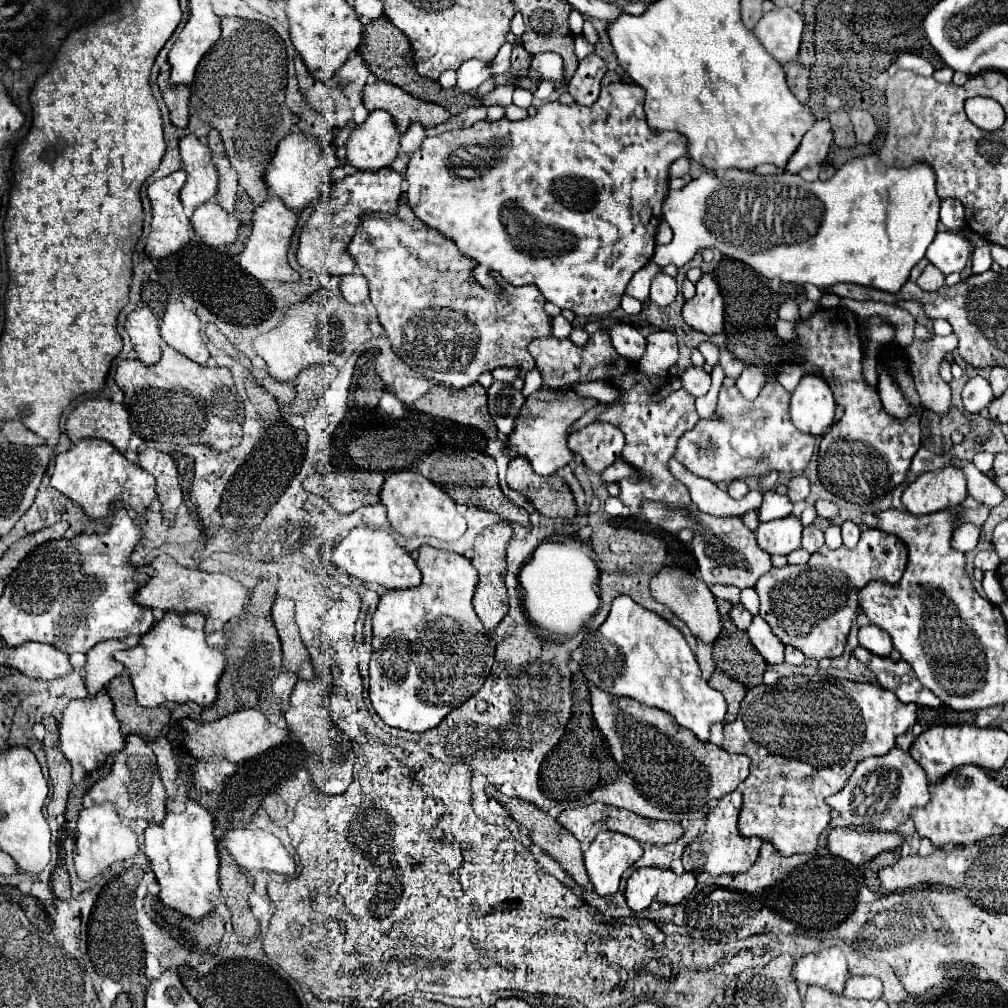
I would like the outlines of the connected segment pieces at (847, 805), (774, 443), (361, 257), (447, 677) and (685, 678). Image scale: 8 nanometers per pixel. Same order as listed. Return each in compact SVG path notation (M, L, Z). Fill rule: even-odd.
M891 749L883 757L869 757L859 761L849 783L835 795L827 797L827 805L835 809L851 827L863 831L895 831L899 823L909 817L913 807L921 807L929 801L929 785L919 763L901 749Z
M769 381L753 401L747 401L735 385L731 389L721 387L717 411L709 419L699 419L699 423L679 439L675 459L697 477L705 477L715 483L767 475L773 469L803 473L811 459L815 437L799 433L791 423L789 397L791 393L777 381Z
M405 197L399 199L399 209L389 217L361 217L355 237L349 243L349 255L367 279L369 299L387 333L393 353L419 377L435 379L455 389L465 389L475 383L483 371L493 371L497 367L517 365L523 371L529 371L535 361L527 351L527 345L533 339L545 339L551 335L551 317L543 309L545 297L535 289L535 285L503 285L503 293L483 289L475 277L471 277L475 261L463 257L463 253L455 249L453 241L447 241L441 233L435 233L435 229L423 225Z
M421 545L417 565L423 571L421 585L415 589L387 591L373 613L373 655L369 667L369 699L377 715L389 727L415 733L437 727L451 709L475 695L491 671L495 653L495 643L485 635L485 629L473 609L473 593L479 583L479 575L471 561L455 551Z
M617 597L611 605L611 613L605 619L605 623L595 633L591 633L589 639L583 641L583 645L571 653L571 657L579 663L581 673L599 689L617 697L631 697L643 705L659 707L671 713L681 727L693 731L701 741L709 739L711 723L723 721L725 717L727 703L723 695L711 689L707 681L701 677L701 669L695 661L695 655L689 649L685 637L679 633L679 629L663 621L663 617L649 613L649 609L643 609L639 603L631 601L631 597Z

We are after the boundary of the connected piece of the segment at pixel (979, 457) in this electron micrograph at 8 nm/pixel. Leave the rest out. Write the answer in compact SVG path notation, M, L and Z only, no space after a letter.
M977 453L973 457L973 463L975 467L981 471L981 473L989 473L991 467L993 467L993 455L991 453Z

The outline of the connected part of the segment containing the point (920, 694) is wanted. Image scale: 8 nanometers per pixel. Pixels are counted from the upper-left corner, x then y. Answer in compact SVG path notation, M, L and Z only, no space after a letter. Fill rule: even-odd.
M857 647L853 651L853 655L861 663L865 663L873 671L873 675L877 677L879 685L883 689L893 691L899 697L899 701L925 705L925 707L939 707L941 705L941 699L919 683L913 669L903 659L893 661L889 657L879 657L863 647Z

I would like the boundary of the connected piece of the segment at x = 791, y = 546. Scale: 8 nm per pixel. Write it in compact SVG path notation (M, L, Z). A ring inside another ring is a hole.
M783 517L759 525L759 547L771 555L789 555L801 547L803 525L797 517Z

